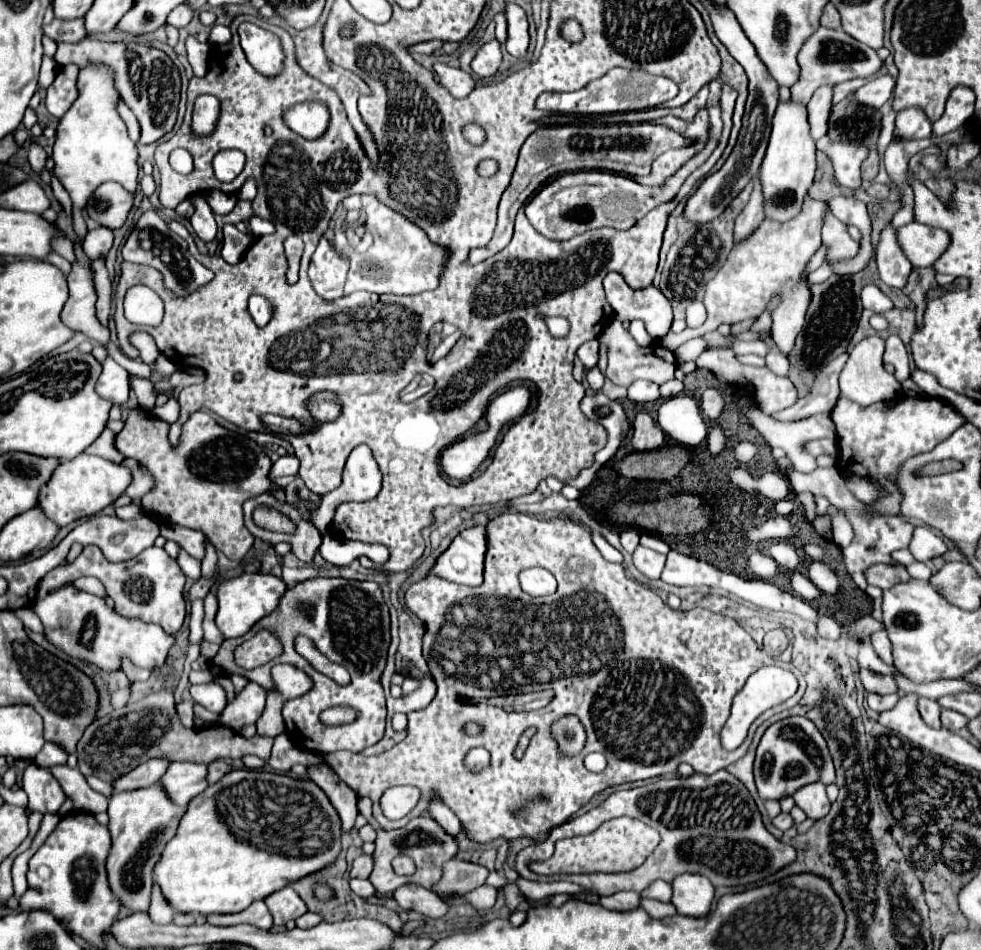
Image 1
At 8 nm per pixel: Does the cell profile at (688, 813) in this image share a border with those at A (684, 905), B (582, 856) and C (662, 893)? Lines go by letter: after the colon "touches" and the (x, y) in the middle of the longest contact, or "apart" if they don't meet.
A: touches (696, 873)
B: touches (584, 872)
C: touches (655, 880)

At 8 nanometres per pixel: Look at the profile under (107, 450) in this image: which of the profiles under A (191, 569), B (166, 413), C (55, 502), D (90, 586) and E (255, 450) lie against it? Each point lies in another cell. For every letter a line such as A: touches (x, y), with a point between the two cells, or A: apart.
A: apart
B: apart
C: touches (103, 458)
D: apart
E: touches (116, 448)

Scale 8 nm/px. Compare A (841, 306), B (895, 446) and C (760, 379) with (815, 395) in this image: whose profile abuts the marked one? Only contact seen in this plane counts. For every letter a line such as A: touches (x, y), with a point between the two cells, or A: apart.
A: touches (818, 372)
B: touches (834, 404)
C: touches (786, 407)

